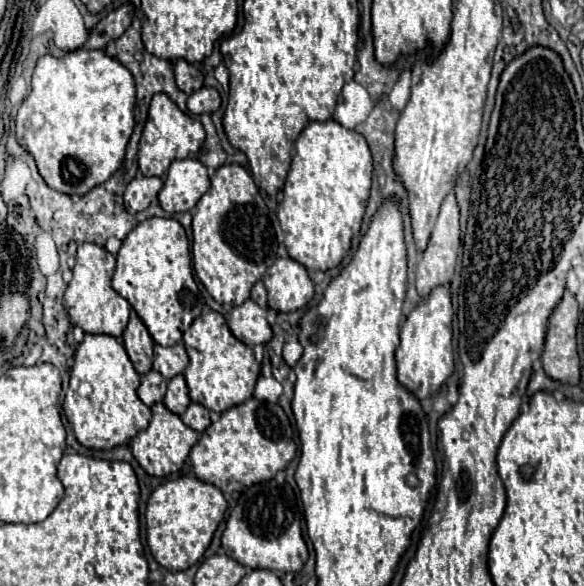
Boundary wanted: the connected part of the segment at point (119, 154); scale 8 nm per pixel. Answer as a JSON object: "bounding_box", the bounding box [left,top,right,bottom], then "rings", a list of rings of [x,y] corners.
{"bounding_box":[17,50,135,196],"rings":[[[75,50],[63,58],[47,54],[39,58],[31,94],[17,112],[17,142],[35,160],[39,174],[53,190],[85,196],[121,168],[135,126],[133,110],[133,76],[103,50]]]}

